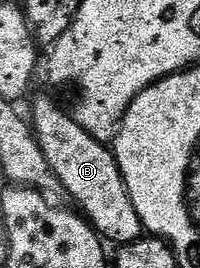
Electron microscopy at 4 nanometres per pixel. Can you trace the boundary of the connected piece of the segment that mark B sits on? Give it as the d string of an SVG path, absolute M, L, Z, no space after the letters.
M46 94L40 95L31 104L28 118L34 138L44 152L44 160L48 160L58 178L59 187L70 193L71 200L75 202L73 205L99 235L107 243L114 242L118 246L143 237L142 221L136 212L136 204L132 204L132 196L128 196L113 149L107 143L96 140L79 124L73 113L66 111L65 114Z

